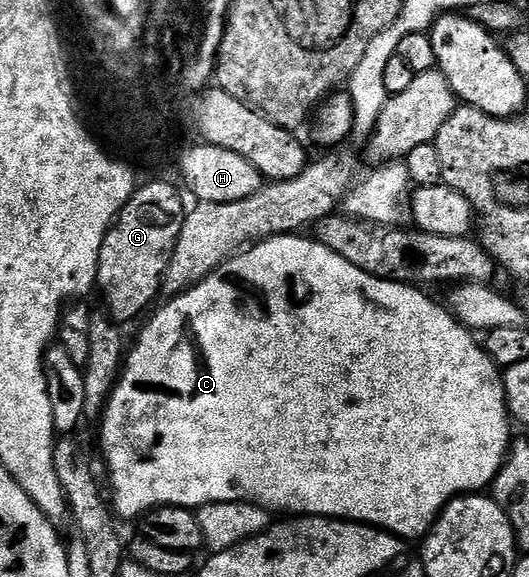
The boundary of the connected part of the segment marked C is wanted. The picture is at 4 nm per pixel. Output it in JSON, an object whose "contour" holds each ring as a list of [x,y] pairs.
{"contour":[[[282,234],[271,236],[268,240],[259,240],[256,244],[240,251],[227,263],[216,268],[205,280],[193,285],[186,292],[176,293],[169,301],[148,317],[149,325],[137,336],[137,341],[132,341],[128,349],[121,377],[117,379],[117,385],[113,387],[113,393],[109,395],[109,401],[102,414],[99,427],[101,427],[101,448],[105,451],[105,464],[109,467],[109,484],[113,487],[111,492],[111,504],[118,517],[136,521],[144,517],[145,513],[154,508],[202,508],[204,504],[218,504],[219,502],[247,502],[257,504],[260,508],[269,509],[270,513],[285,512],[281,514],[296,514],[302,516],[328,516],[335,520],[347,520],[358,524],[368,524],[374,528],[380,528],[392,532],[398,538],[404,538],[407,533],[413,532],[418,538],[428,536],[433,528],[433,523],[440,516],[442,508],[447,507],[457,496],[477,494],[488,489],[499,470],[505,464],[505,457],[509,454],[511,435],[509,436],[509,406],[505,403],[505,382],[502,369],[485,353],[484,347],[479,343],[478,337],[469,328],[458,320],[452,311],[444,304],[436,304],[425,292],[420,292],[420,287],[409,282],[399,280],[384,280],[378,276],[367,274],[359,270],[359,266],[351,266],[347,258],[335,254],[327,246],[323,246],[315,238],[309,240],[305,234]]]}

